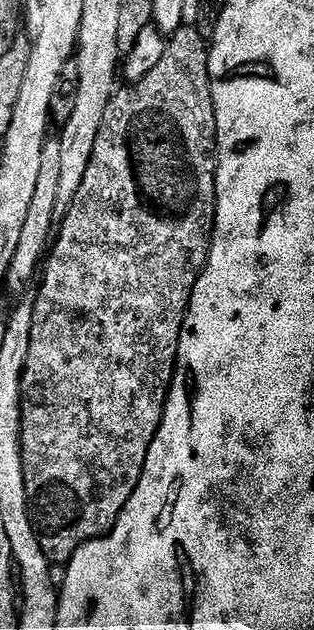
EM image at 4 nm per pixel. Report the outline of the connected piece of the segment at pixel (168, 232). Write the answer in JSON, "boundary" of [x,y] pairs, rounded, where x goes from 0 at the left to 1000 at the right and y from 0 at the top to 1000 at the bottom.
{"boundary":[[[618,41],[564,44],[538,59],[529,84],[475,113],[471,121],[417,132],[401,141],[392,138],[366,144],[363,154],[344,162],[344,175],[331,175],[331,194],[318,194],[318,213],[306,213],[293,257],[280,257],[280,271],[268,275],[268,289],[242,314],[194,344],[178,379],[127,432],[121,471],[102,476],[102,546],[89,549],[89,575],[70,595],[70,725],[108,840],[121,843],[140,879],[172,898],[220,895],[255,867],[309,851],[334,851],[376,827],[376,817],[395,810],[408,790],[420,790],[529,649],[541,608],[554,605],[554,581],[567,576],[567,544],[611,460],[669,406],[669,384],[682,373],[682,329],[694,319],[694,208],[669,141],[669,71],[659,59],[643,59],[631,48]]]}

